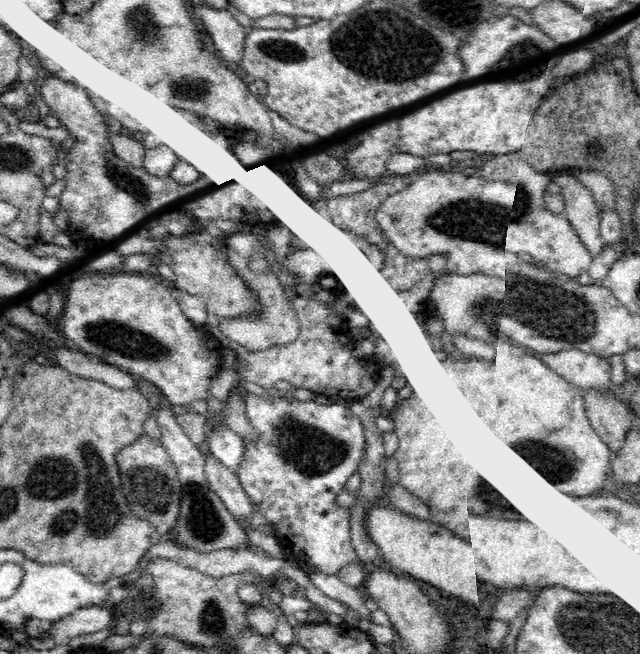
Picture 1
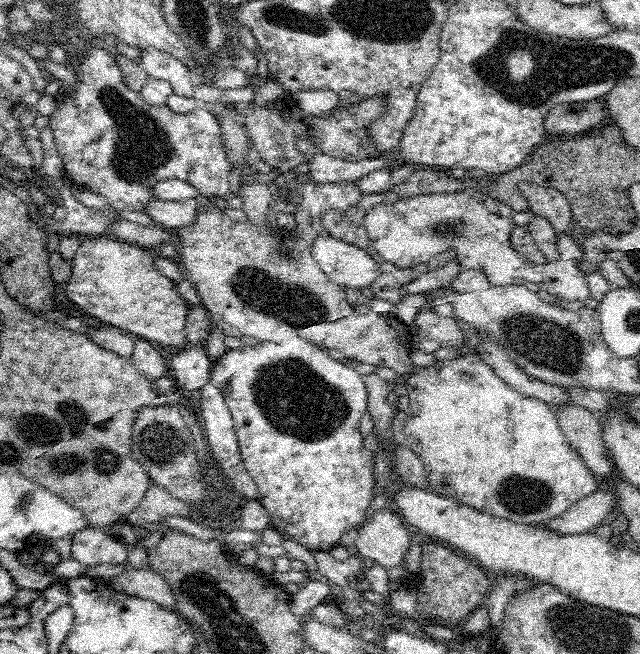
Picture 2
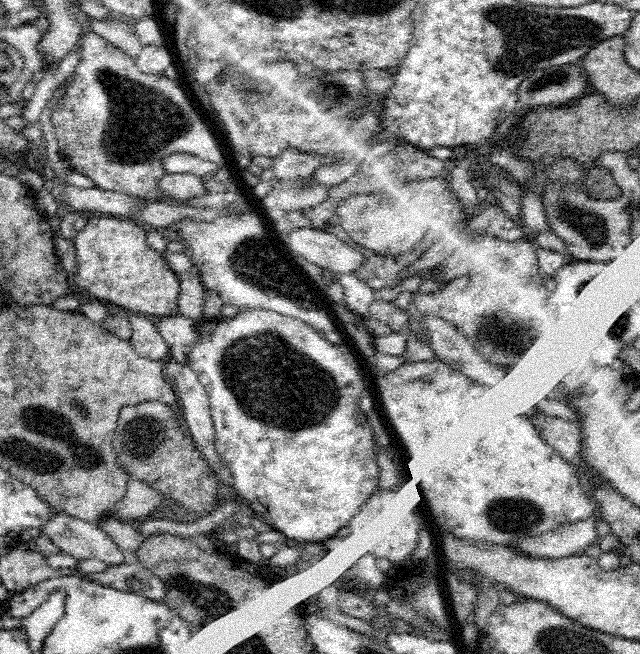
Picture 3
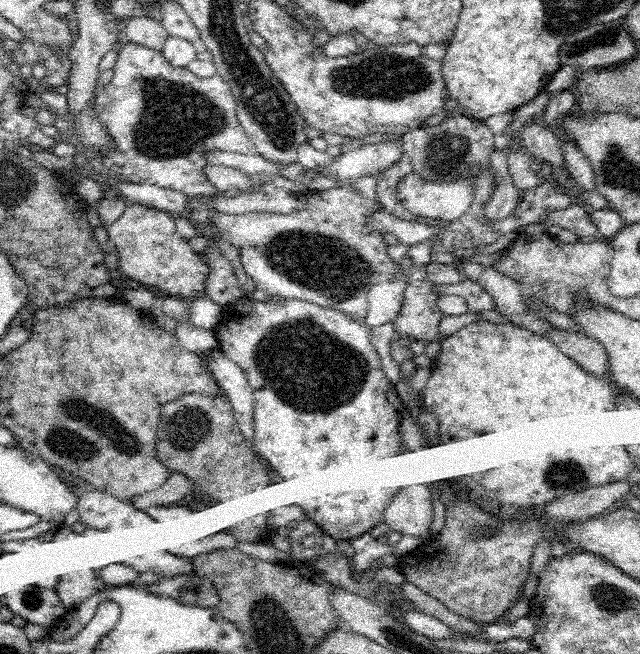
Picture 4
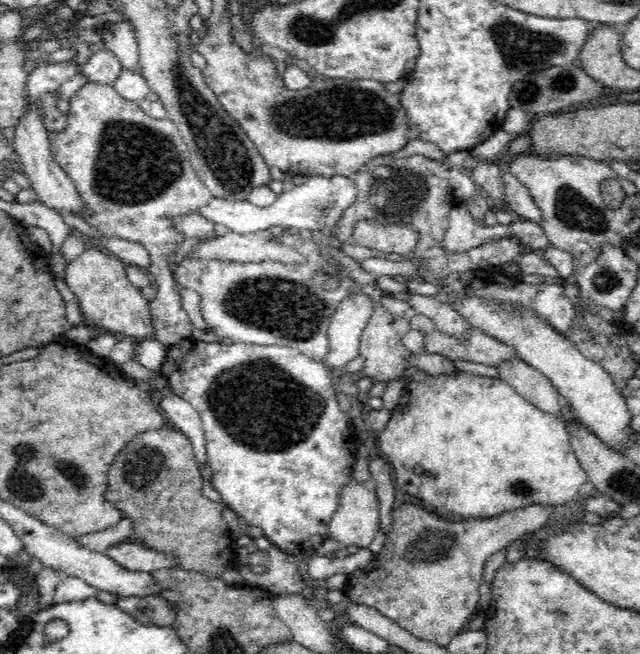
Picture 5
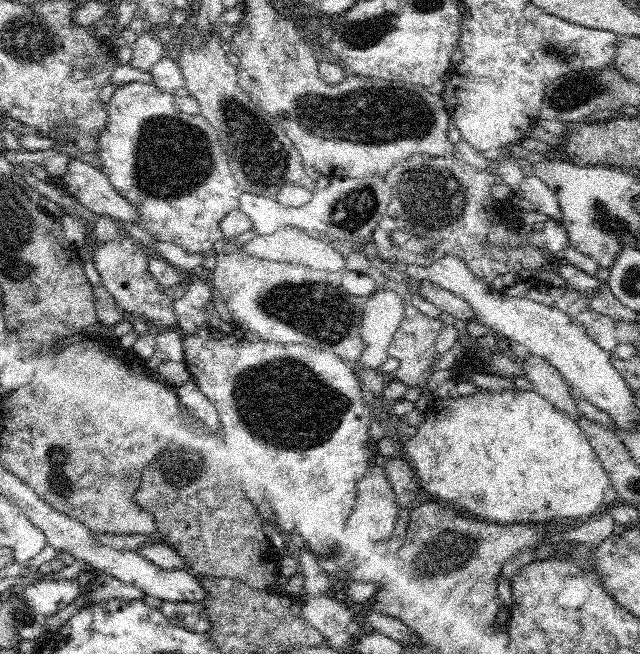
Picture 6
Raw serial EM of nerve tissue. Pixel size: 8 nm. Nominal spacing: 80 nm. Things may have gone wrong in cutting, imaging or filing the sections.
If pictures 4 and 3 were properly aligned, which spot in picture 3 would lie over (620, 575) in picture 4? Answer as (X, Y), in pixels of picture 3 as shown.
(573, 622)

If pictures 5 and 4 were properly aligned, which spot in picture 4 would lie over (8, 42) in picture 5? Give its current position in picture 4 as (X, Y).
(58, 7)

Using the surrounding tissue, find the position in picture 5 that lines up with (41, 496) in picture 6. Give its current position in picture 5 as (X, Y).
(4, 495)

